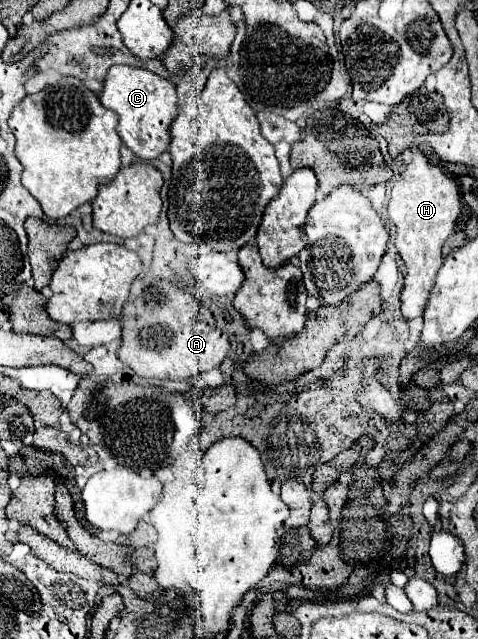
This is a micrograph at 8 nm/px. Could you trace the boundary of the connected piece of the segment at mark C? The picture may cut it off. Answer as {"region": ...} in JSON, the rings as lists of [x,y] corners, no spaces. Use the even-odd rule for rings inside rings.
{"region":[[[115,65],[109,69],[105,87],[99,95],[103,107],[119,115],[119,137],[141,159],[151,161],[169,147],[169,125],[177,117],[177,93],[175,85],[147,69],[135,69],[129,65]]]}

